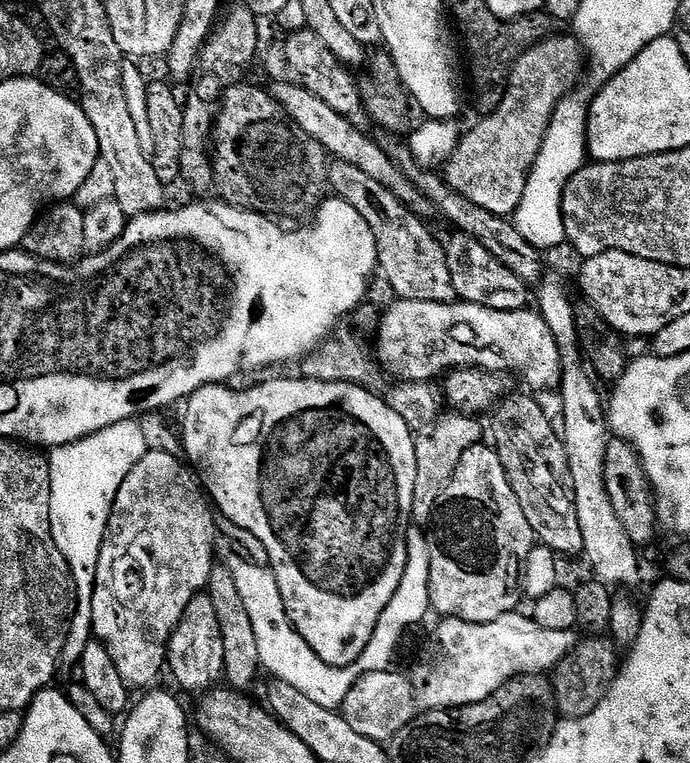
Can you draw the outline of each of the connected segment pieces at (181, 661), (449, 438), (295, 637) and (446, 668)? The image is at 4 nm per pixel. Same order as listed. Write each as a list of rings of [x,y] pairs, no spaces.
[[[211,595],[196,596],[190,606],[186,606],[178,626],[168,640],[166,664],[170,672],[172,668],[173,678],[188,692],[199,693],[211,689],[219,681],[216,679],[224,676],[224,638],[218,610],[214,610]]]
[[[397,381],[383,391],[383,398],[395,413],[412,422],[420,418],[427,420],[426,424],[417,427],[416,452],[417,452],[417,478],[415,488],[415,509],[423,506],[432,508],[441,493],[453,478],[457,467],[461,464],[462,455],[466,450],[483,441],[484,430],[480,421],[462,413],[455,413],[454,426],[452,423],[443,422],[437,418],[438,410],[433,400],[434,396],[427,383],[419,381]]]
[[[411,527],[408,552],[410,571],[405,573],[403,582],[399,584],[397,595],[387,604],[366,650],[354,663],[345,667],[334,667],[325,662],[302,638],[288,616],[274,570],[254,562],[254,570],[258,569],[260,574],[264,574],[264,580],[256,578],[252,582],[252,592],[244,592],[242,602],[250,616],[251,625],[254,626],[261,669],[266,672],[268,670],[271,677],[288,681],[304,693],[312,695],[313,699],[326,709],[337,711],[343,707],[346,695],[362,676],[370,672],[387,671],[393,665],[391,663],[396,656],[396,650],[408,628],[422,621],[427,612],[431,611],[427,575],[433,547],[433,543],[428,541],[426,536],[424,538],[418,527]]]
[[[523,611],[507,612],[502,618],[492,622],[470,622],[457,618],[444,618],[432,632],[432,637],[424,644],[416,665],[410,671],[412,693],[417,709],[424,708],[471,708],[478,702],[493,696],[504,684],[518,676],[551,673],[555,664],[563,665],[578,643],[575,631],[548,630],[533,620],[531,615],[523,616]]]

